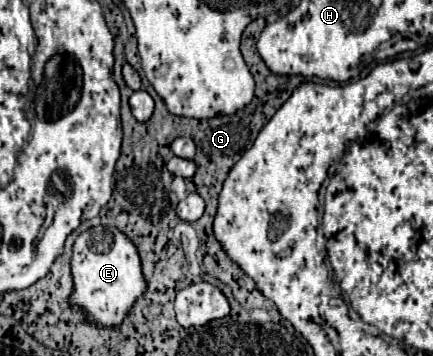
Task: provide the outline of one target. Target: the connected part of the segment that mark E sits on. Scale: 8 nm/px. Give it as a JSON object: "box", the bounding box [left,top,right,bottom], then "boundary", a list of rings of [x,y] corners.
{"box":[70,225,146,327],"boundary":[[[110,225],[90,227],[76,237],[72,255],[72,277],[74,293],[70,301],[84,307],[88,321],[106,327],[120,325],[132,303],[146,289],[136,247],[132,245],[132,241],[128,241],[128,237],[124,237],[124,233],[120,233],[120,229]]]}

